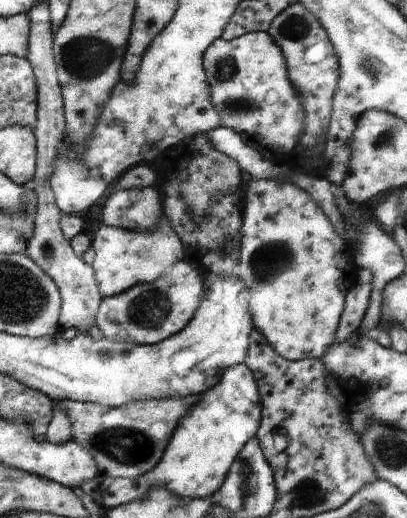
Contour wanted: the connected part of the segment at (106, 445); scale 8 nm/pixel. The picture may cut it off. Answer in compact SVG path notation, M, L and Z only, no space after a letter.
M199 395L131 401L120 407L98 403L62 400L55 407L62 409L71 423L72 439L95 458L98 475L105 477L134 479L143 476L163 459L167 445L171 443L180 421L188 416L190 409L198 403Z

